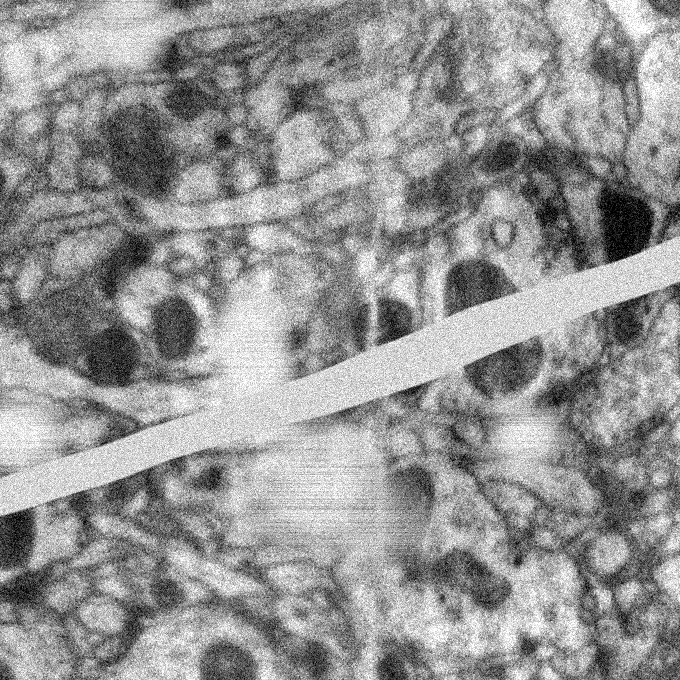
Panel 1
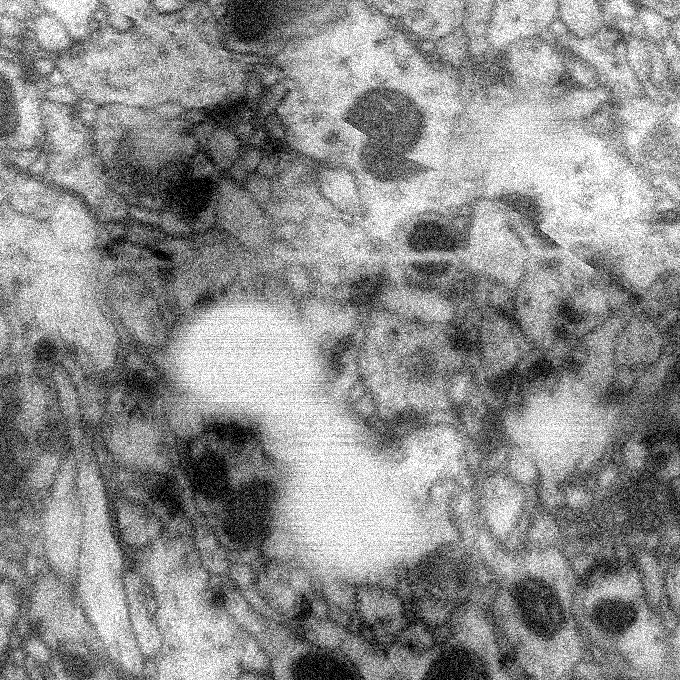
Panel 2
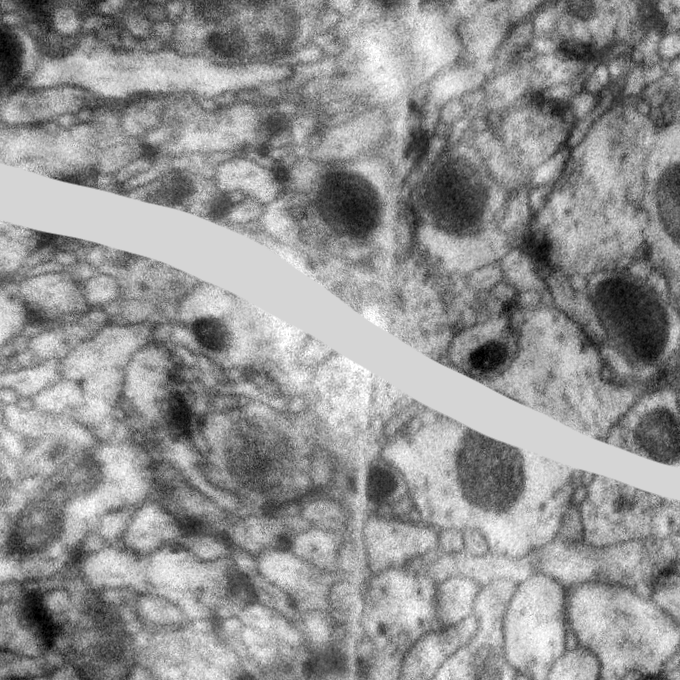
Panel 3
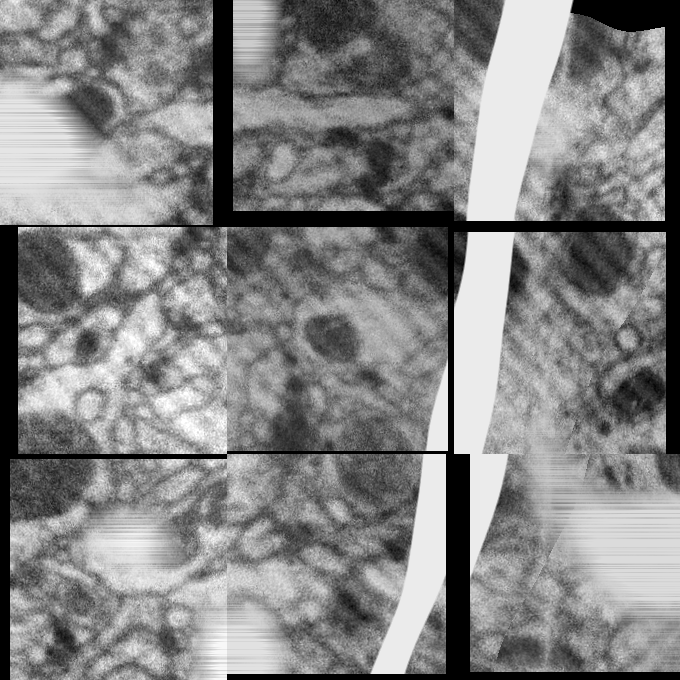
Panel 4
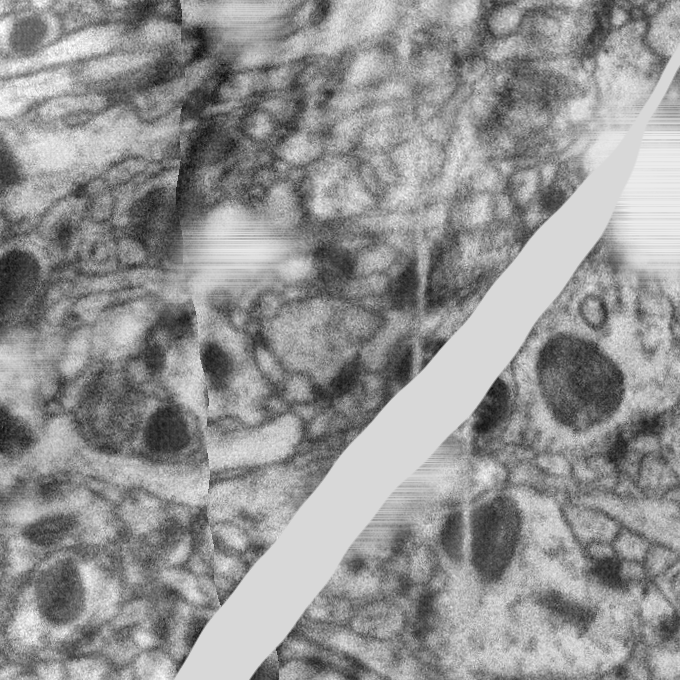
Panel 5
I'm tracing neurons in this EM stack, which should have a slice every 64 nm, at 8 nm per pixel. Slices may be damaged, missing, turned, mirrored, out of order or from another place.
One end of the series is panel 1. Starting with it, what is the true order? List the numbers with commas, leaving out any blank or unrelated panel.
1, 5, 2, 3, 4

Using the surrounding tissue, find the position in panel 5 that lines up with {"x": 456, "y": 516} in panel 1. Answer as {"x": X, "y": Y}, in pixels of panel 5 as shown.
{"x": 542, "y": 545}

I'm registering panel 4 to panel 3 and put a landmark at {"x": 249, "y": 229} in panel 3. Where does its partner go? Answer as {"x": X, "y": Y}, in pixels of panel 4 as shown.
{"x": 341, "y": 282}

